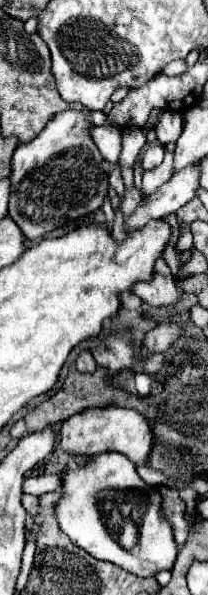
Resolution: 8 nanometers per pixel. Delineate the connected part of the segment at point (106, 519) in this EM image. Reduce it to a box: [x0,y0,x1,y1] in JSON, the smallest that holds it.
[57,452,177,578]

